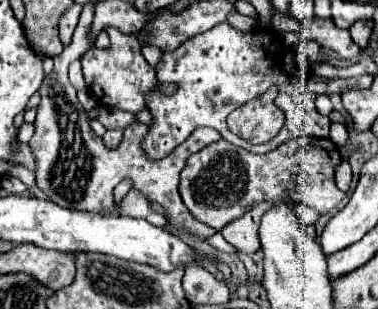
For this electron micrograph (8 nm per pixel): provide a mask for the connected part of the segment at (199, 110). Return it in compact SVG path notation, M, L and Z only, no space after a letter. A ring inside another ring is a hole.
M226 21L202 35L196 35L190 39L190 43L182 43L182 47L162 53L162 59L156 65L156 79L158 83L178 83L178 91L172 97L156 97L156 87L146 93L146 107L152 115L152 123L142 139L146 157L150 161L164 159L198 127L214 127L224 141L234 143L250 153L266 153L296 137L328 137L330 119L316 111L316 95L306 89L306 75L286 69L286 61L292 61L290 55L292 51L282 49L280 37L272 29L244 33L230 27ZM274 83L280 87L276 105L286 115L282 131L272 141L262 145L232 141L232 133L226 127L226 117L242 103L266 93L266 89Z

